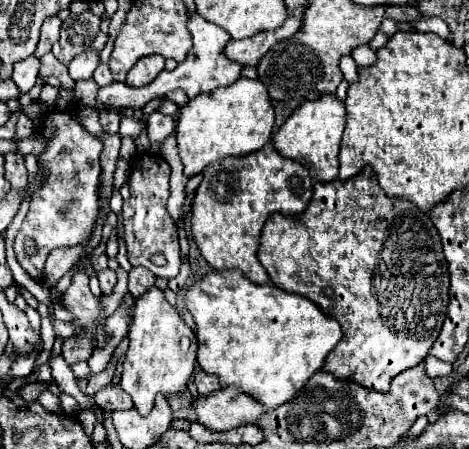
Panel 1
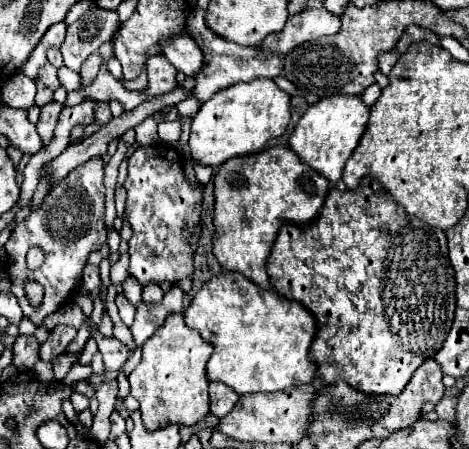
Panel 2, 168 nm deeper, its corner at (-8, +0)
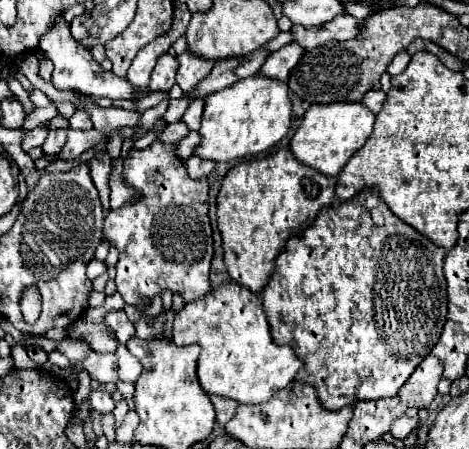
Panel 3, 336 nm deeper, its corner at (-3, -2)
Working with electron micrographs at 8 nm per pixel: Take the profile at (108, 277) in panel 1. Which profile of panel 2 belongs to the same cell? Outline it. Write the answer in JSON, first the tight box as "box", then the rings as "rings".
{"box":[116,293,136,327],"rings":[[[122,293],[116,297],[116,305],[118,305],[118,309],[120,309],[120,319],[122,319],[122,323],[124,323],[126,327],[130,327],[132,321],[134,321],[134,313],[136,313],[134,305],[132,305]]]}

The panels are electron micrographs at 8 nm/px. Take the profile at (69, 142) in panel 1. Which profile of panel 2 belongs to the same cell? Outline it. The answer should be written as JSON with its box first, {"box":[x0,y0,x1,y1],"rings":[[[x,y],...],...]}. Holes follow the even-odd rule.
{"box":[6,157,106,327],"rings":[[[92,157],[80,167],[72,169],[60,185],[54,185],[50,193],[44,197],[42,205],[34,209],[22,223],[16,225],[10,241],[6,243],[6,255],[8,255],[8,265],[6,273],[12,283],[12,293],[16,295],[24,317],[28,317],[36,327],[40,323],[56,313],[68,297],[80,287],[80,277],[82,269],[88,261],[88,255],[96,249],[100,249],[106,243],[106,229],[104,229],[104,159],[102,157]],[[30,247],[40,247],[44,251],[44,263],[42,269],[30,271],[26,267],[26,253]],[[24,279],[34,279],[44,287],[44,301],[40,309],[34,309],[28,305],[28,299],[22,291],[22,281]]]}

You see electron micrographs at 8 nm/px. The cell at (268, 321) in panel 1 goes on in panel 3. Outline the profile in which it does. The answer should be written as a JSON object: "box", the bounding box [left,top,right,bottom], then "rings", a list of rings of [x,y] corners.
{"box":[173,283,301,403],"rings":[[[223,283],[217,289],[211,289],[205,297],[187,303],[173,321],[173,341],[179,343],[199,343],[201,355],[197,363],[199,383],[209,395],[223,395],[235,399],[237,403],[265,403],[275,391],[287,387],[297,371],[301,369],[301,359],[289,345],[277,345],[271,337],[271,327],[263,313],[259,297],[239,283]]]}

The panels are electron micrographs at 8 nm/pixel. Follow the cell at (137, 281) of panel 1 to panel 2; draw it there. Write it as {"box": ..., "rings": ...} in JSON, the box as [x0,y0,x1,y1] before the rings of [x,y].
{"box":[142,283,164,303],"rings":[[[150,283],[142,289],[142,300],[146,303],[158,303],[162,300],[164,292],[156,283]]]}

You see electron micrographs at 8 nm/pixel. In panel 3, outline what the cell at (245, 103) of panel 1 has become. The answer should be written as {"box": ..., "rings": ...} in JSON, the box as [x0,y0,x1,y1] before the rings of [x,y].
{"box":[195,75,291,161],"rings":[[[261,75],[241,79],[233,87],[205,97],[205,111],[199,129],[201,143],[195,147],[195,155],[211,161],[231,161],[235,157],[267,151],[287,135],[289,123],[291,99],[287,83]]]}

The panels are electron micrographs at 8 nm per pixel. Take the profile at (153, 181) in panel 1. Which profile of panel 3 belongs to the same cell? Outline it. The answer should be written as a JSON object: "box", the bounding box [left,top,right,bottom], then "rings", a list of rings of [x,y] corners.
{"box":[105,141,213,305],"rings":[[[159,141],[141,151],[131,149],[125,159],[123,177],[141,197],[127,201],[105,217],[105,239],[113,241],[119,249],[117,291],[129,305],[139,297],[153,297],[165,289],[179,291],[185,301],[203,297],[211,289],[209,267],[213,257],[213,237],[207,217],[207,179],[189,179],[183,161],[175,155],[175,145]]]}

